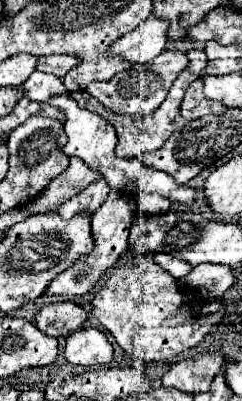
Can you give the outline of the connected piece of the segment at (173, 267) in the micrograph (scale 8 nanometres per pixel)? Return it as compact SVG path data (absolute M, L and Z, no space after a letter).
M153 253L153 261L163 265L175 279L185 277L191 271L191 265L187 265L185 261L179 261L179 259L175 259L173 255L167 255L167 253Z

